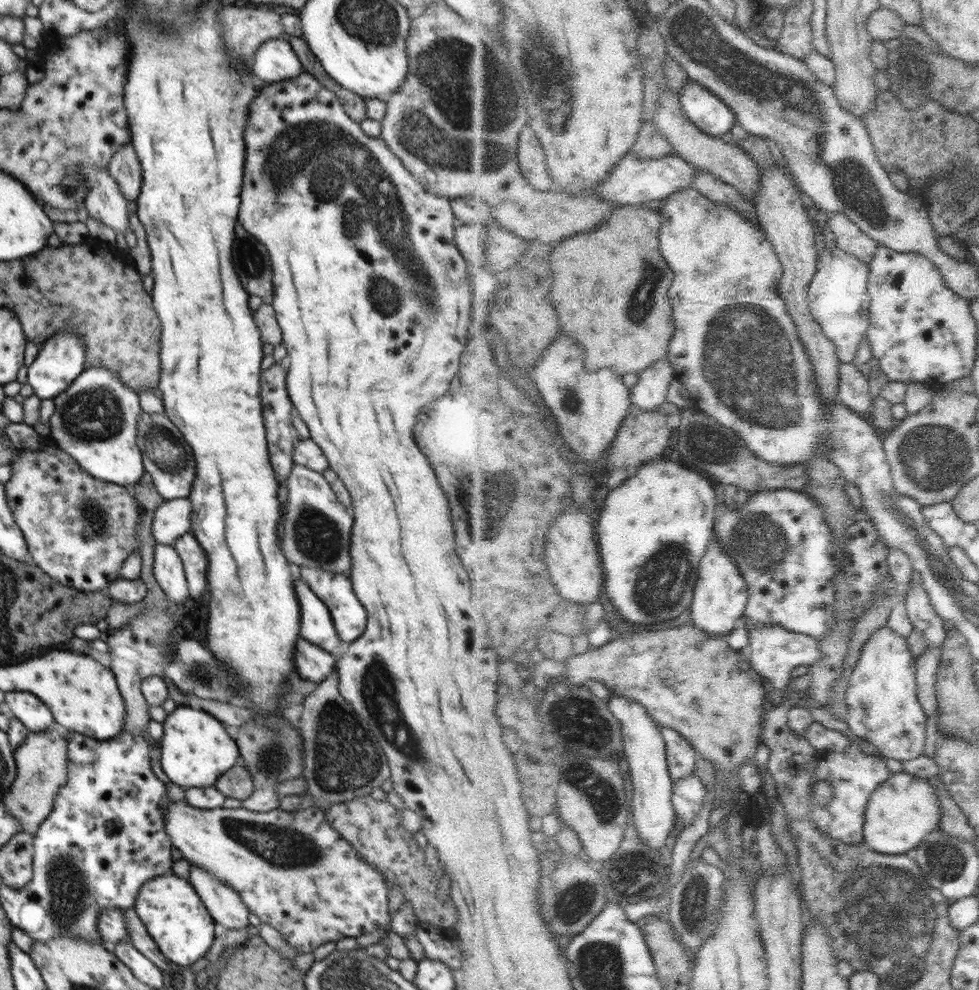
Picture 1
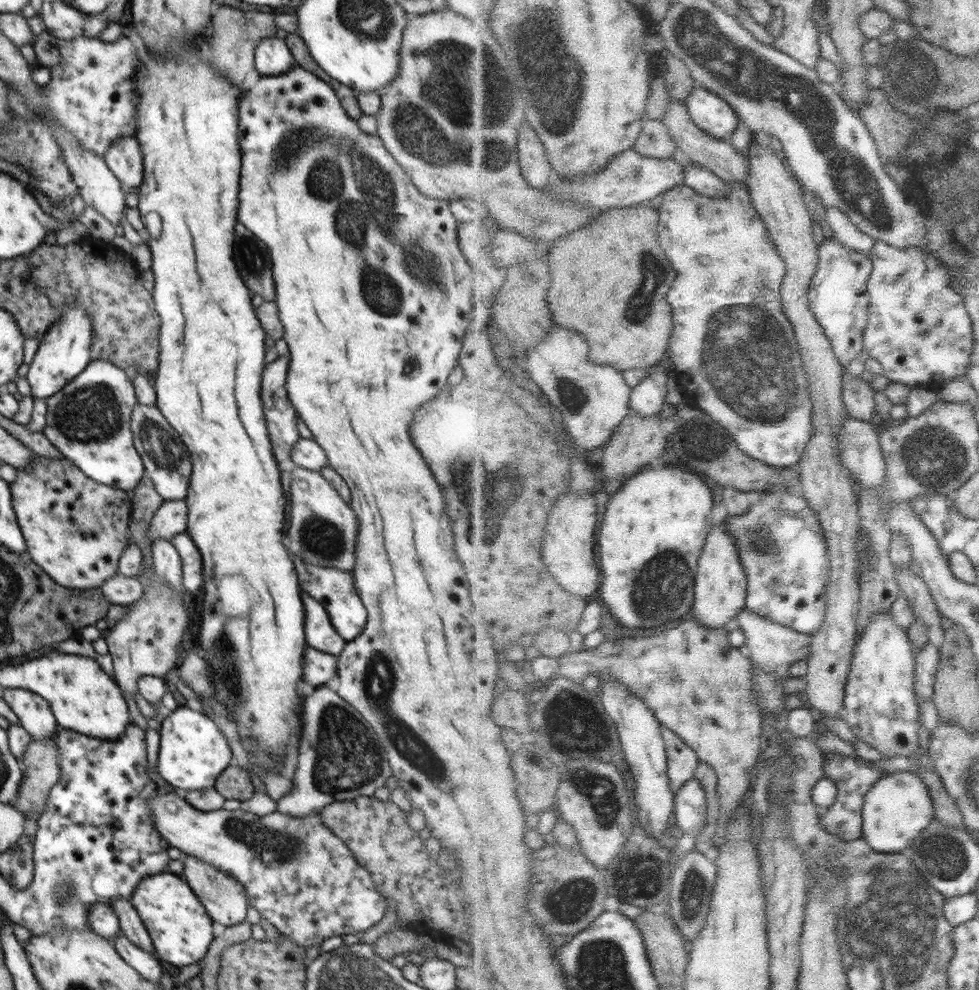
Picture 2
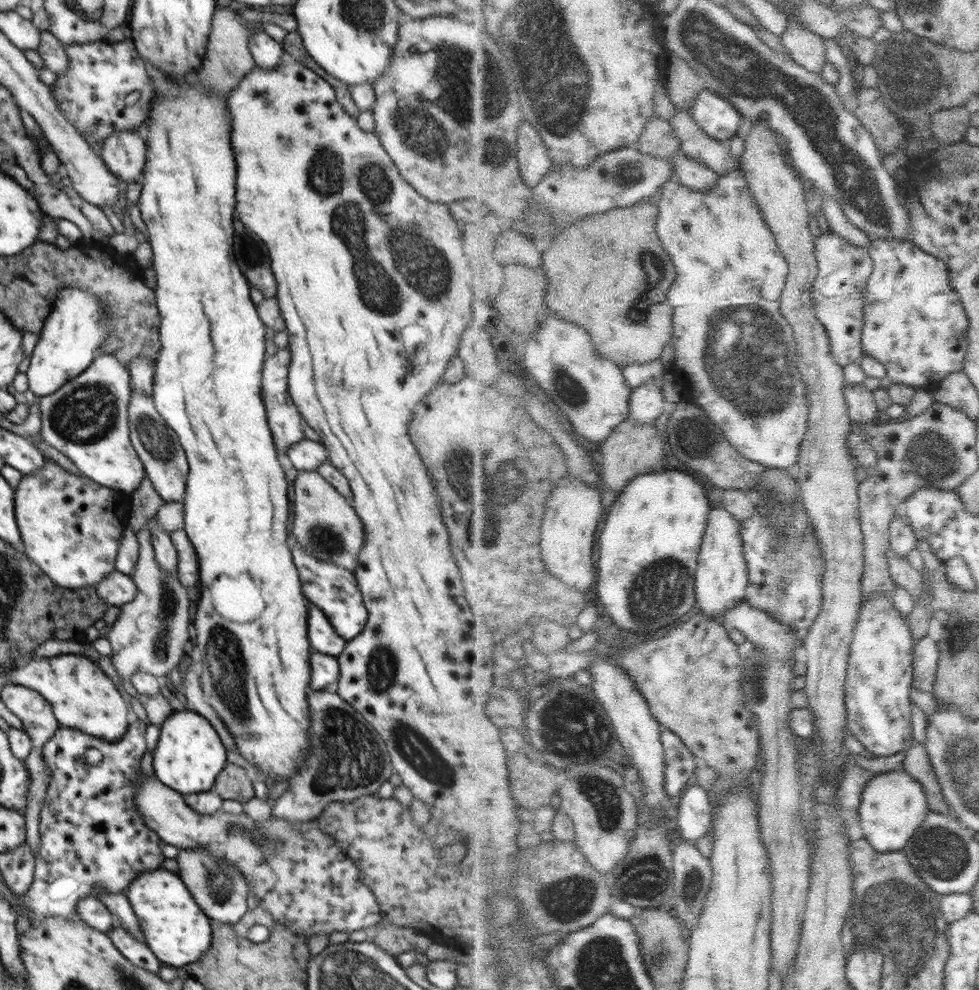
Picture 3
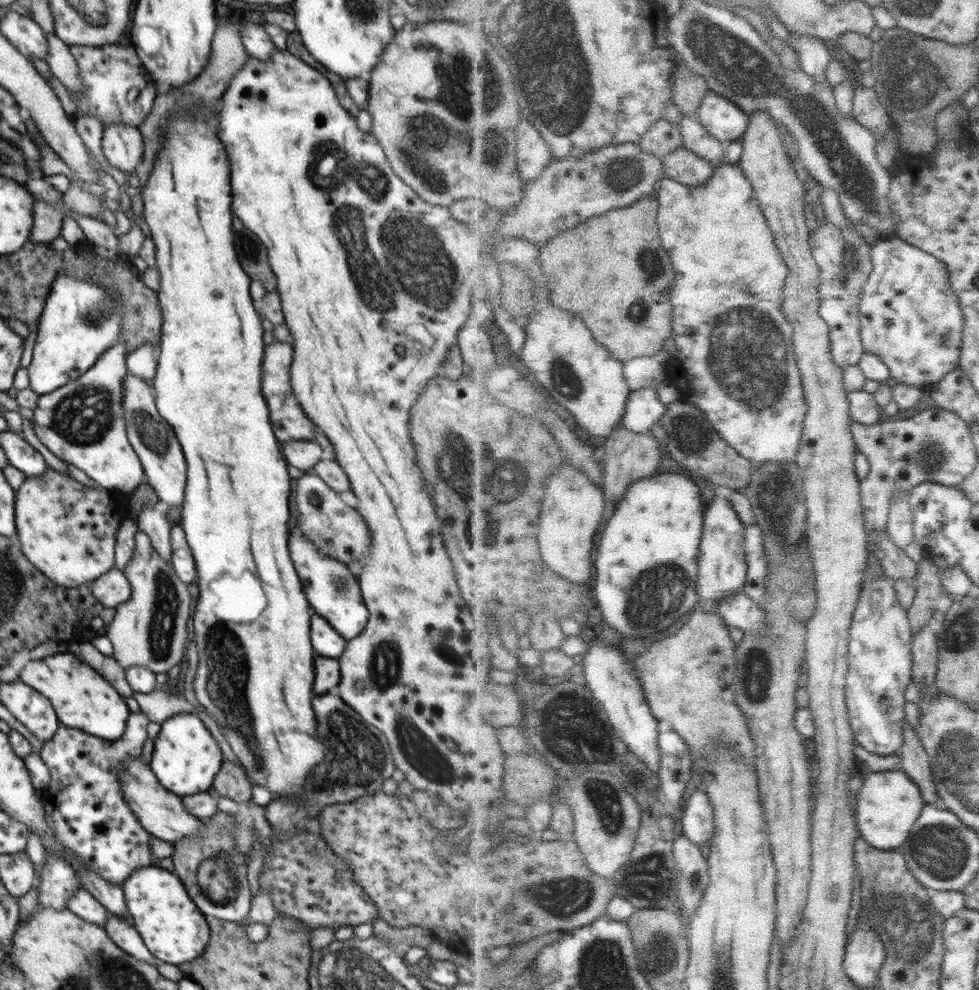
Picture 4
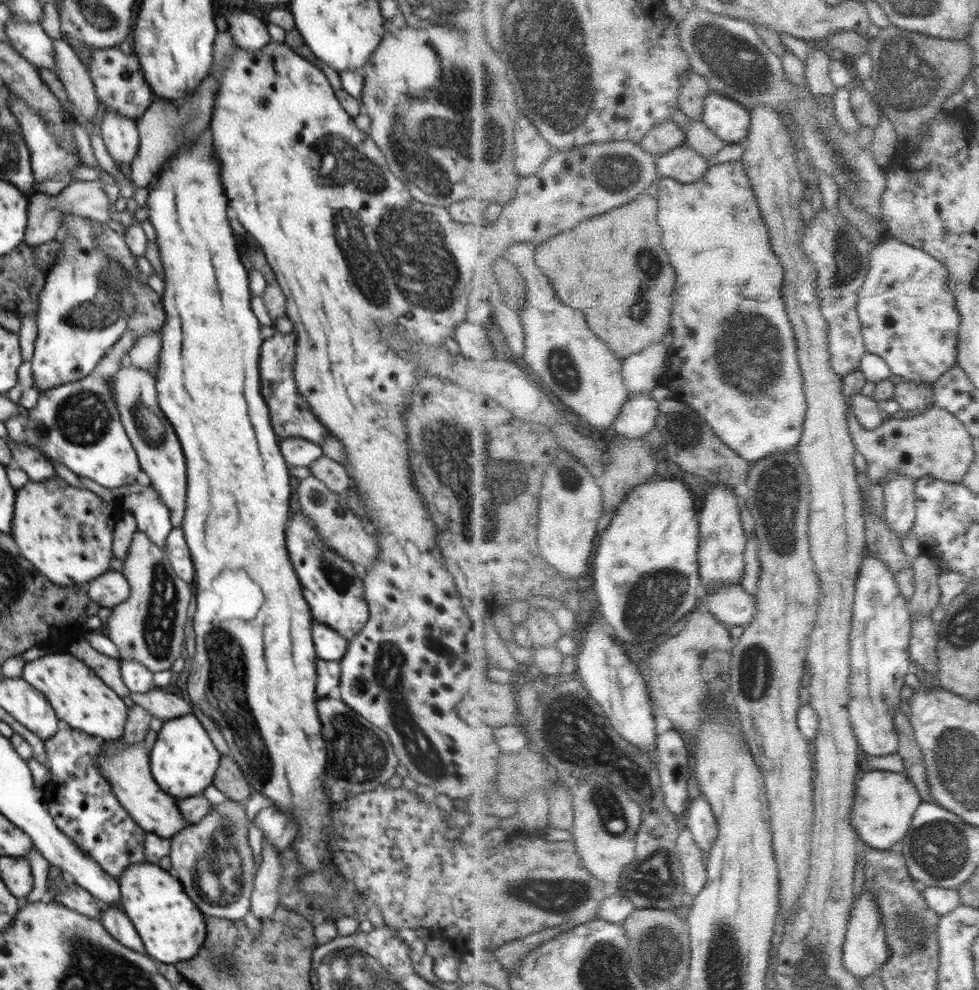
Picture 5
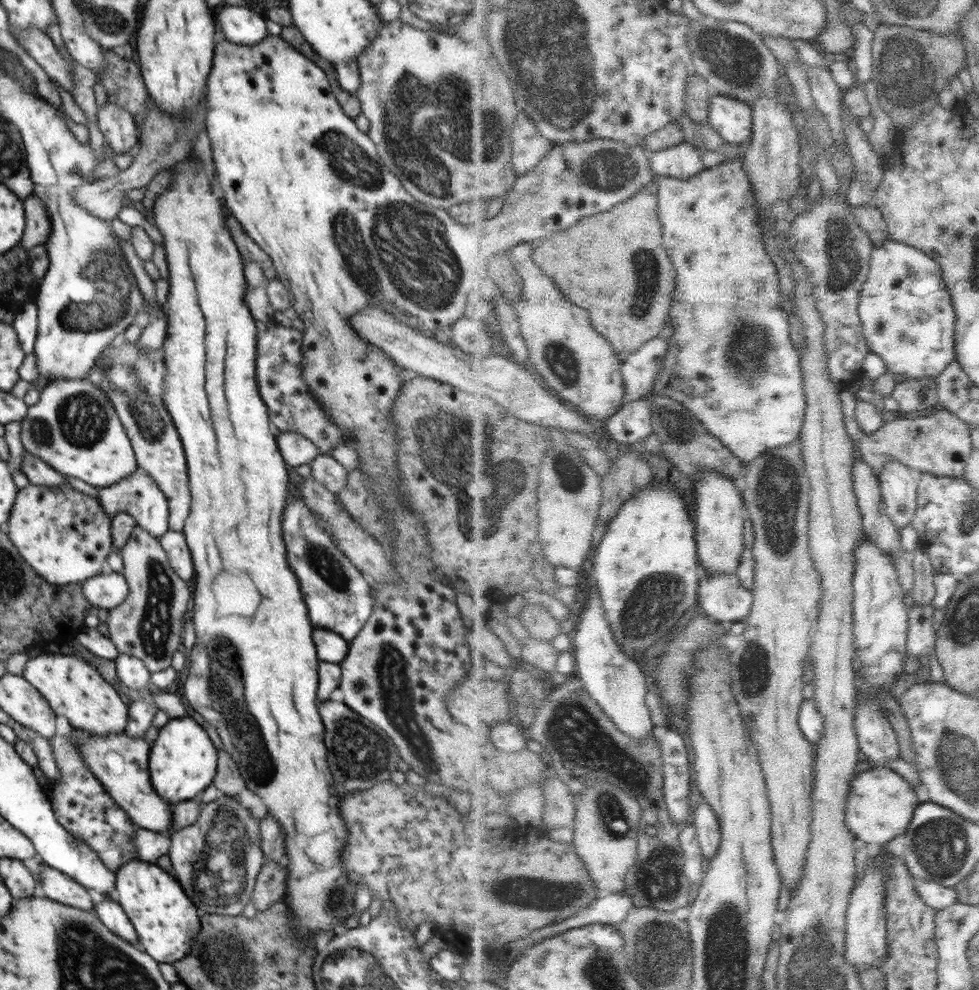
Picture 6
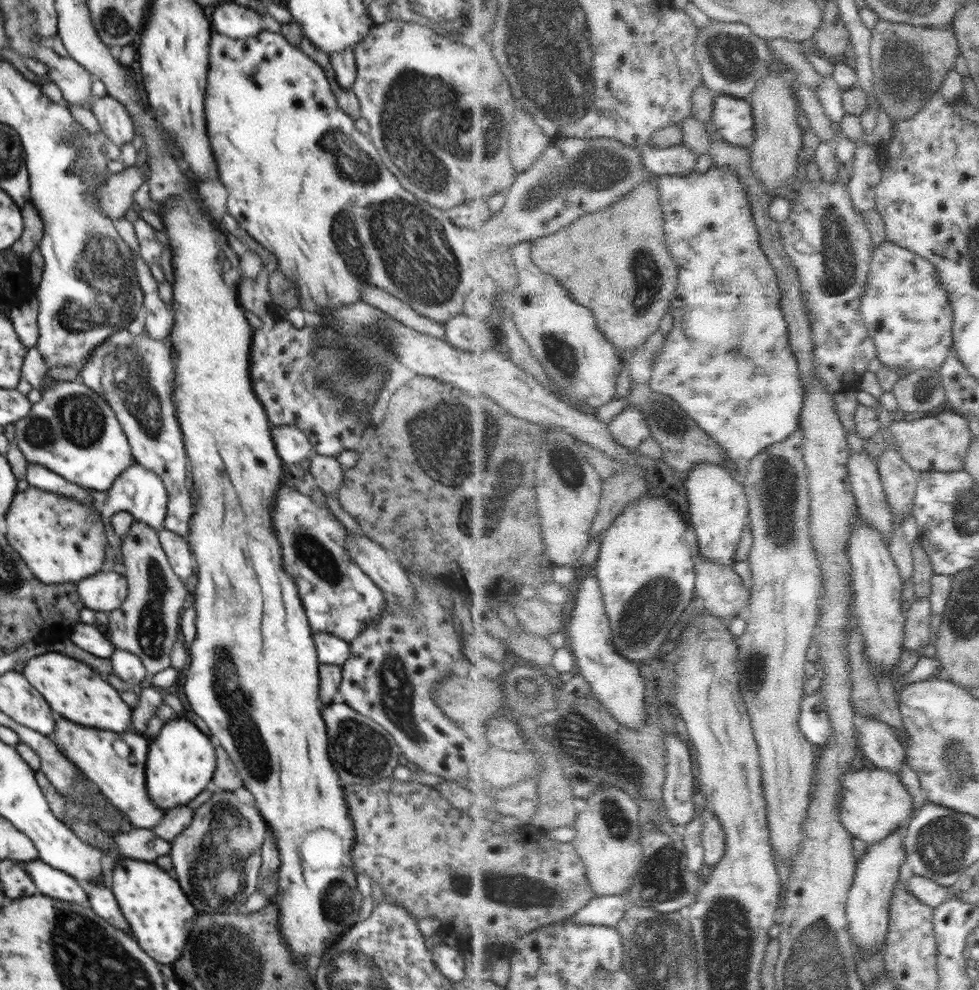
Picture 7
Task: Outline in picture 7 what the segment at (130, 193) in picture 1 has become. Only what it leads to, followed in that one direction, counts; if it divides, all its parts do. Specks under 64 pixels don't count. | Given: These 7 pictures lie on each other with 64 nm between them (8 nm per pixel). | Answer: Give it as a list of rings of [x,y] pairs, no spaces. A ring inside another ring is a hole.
[[[106,94],[93,99],[92,111],[102,132],[120,148],[134,138],[134,122],[126,106]]]

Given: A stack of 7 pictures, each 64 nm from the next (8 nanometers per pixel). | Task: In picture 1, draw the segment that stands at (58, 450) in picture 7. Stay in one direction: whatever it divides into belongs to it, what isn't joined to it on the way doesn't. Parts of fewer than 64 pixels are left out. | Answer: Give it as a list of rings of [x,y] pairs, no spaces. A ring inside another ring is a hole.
[[[88,367],[65,392],[55,396],[48,438],[88,472],[92,478],[132,487],[145,473],[136,442],[140,412],[139,394],[124,385],[108,367]]]

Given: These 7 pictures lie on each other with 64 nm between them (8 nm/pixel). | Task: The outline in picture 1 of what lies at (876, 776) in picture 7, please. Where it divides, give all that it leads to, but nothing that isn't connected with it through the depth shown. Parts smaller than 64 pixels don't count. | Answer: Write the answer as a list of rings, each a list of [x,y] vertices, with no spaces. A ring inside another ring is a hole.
[[[905,770],[895,773],[872,795],[867,818],[865,840],[873,849],[884,854],[909,853],[940,826],[938,794],[924,777],[908,774]]]

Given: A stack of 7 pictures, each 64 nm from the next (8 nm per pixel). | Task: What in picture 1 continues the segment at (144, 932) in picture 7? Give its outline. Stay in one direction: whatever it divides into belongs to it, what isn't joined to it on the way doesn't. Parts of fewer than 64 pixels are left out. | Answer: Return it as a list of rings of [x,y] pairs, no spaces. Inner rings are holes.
[[[168,874],[148,880],[140,888],[133,908],[146,924],[158,951],[179,967],[186,967],[200,960],[214,943],[215,920],[210,917],[189,882],[178,876]]]

